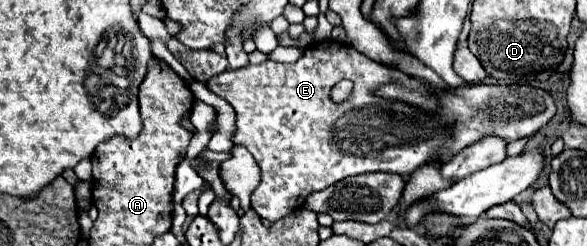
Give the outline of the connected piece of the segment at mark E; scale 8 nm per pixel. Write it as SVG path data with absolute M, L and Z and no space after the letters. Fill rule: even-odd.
M333 39L321 41L319 45L309 45L303 55L295 63L275 63L265 61L259 65L245 65L241 69L227 69L217 77L207 81L207 89L217 97L225 99L235 109L235 133L233 143L243 145L255 157L261 169L261 181L257 189L251 193L251 207L269 221L279 221L297 207L305 203L305 199L321 191L345 177L389 171L399 175L409 175L417 167L429 161L449 161L455 151L461 151L469 143L485 135L497 135L501 139L515 141L521 137L531 137L541 127L553 119L557 107L553 95L539 87L531 85L469 85L461 87L461 91L449 89L441 97L439 113L425 113L423 109L413 109L413 105L403 105L397 101L387 101L373 95L381 83L397 81L403 87L419 87L421 81L415 77L407 77L407 73L395 71L383 63L377 63L363 53L355 51L351 45L337 43ZM349 79L353 81L353 91L349 99L341 103L333 103L331 89L337 81Z

